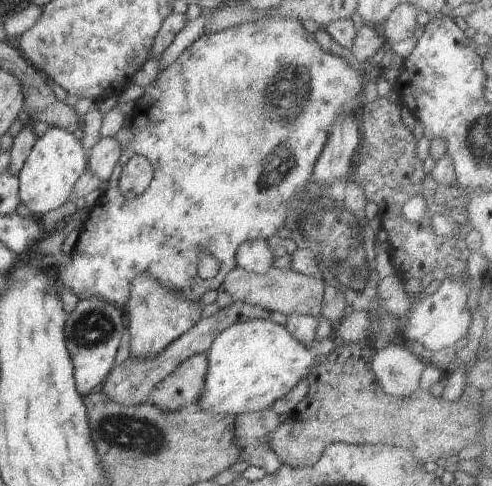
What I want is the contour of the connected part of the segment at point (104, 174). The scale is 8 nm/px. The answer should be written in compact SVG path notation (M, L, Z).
M114 137L101 138L91 151L87 152L88 170L99 179L99 186L109 181L121 157L121 147Z

